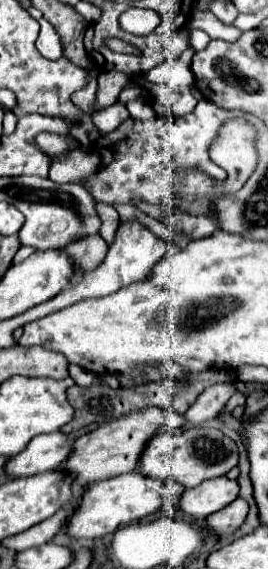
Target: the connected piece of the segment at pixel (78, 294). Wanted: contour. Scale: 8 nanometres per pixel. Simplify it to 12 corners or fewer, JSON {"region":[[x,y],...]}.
{"region":[[127,221],[95,271],[19,315],[21,325],[145,281],[167,243]]}

